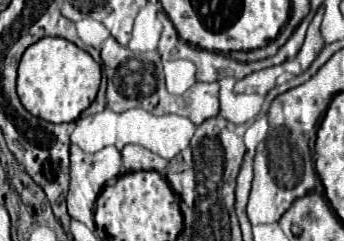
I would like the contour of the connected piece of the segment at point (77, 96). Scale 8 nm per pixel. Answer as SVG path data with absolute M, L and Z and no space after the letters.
M41 38L29 46L19 64L17 94L21 104L37 118L53 124L75 122L91 106L101 82L101 66L79 46L65 38Z

